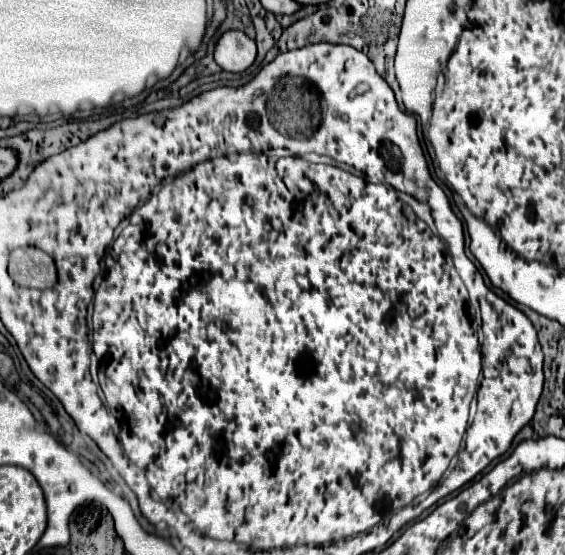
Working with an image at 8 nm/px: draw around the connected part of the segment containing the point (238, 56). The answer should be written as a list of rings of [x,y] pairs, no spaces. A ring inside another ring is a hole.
[[[242,30],[224,32],[214,48],[214,60],[222,70],[244,72],[256,58],[256,42]]]

